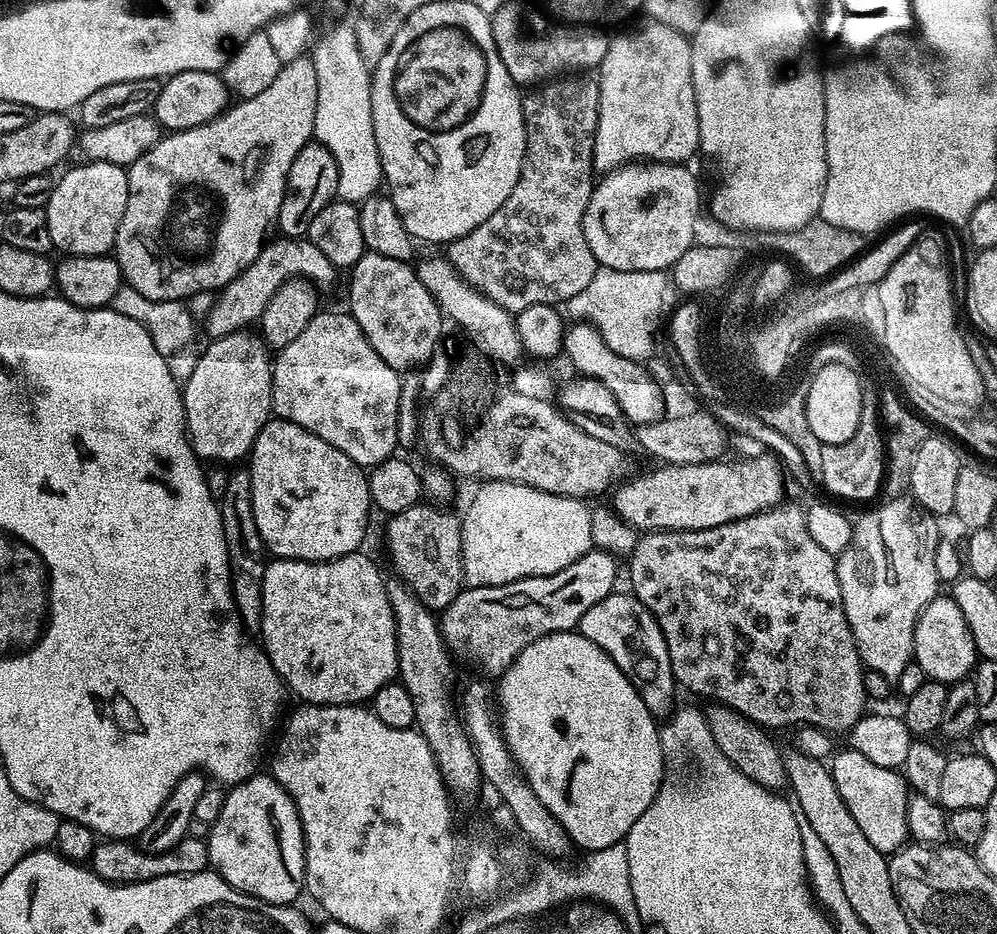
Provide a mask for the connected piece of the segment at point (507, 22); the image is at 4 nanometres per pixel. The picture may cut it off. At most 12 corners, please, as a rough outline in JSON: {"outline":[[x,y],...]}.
{"outline":[[506,2],[492,16],[511,80],[599,69],[610,38]]}

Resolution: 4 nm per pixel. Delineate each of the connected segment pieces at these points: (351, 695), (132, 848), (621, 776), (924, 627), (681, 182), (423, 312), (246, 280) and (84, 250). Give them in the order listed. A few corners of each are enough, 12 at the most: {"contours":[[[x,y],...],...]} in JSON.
{"contours":[[[363,551],[273,559],[262,647],[306,704],[397,675],[386,576]],[[189,834],[165,852],[104,838],[90,867],[109,884],[189,876],[209,867]],[[573,630],[494,696],[577,849],[623,841],[666,775],[657,717]],[[951,595],[922,610],[912,654],[949,686],[975,669],[974,634]],[[633,162],[592,189],[597,265],[671,269],[697,243],[700,184]],[[365,251],[348,308],[401,374],[441,347],[446,320],[415,267]],[[307,238],[269,239],[208,312],[212,340],[251,329],[287,280],[338,270]],[[80,162],[44,209],[52,247],[106,256],[126,214],[125,165]]]}

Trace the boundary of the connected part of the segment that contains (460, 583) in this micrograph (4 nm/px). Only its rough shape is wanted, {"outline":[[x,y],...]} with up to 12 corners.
{"outline":[[421,502],[388,516],[395,575],[443,610],[465,587],[462,520]]}

